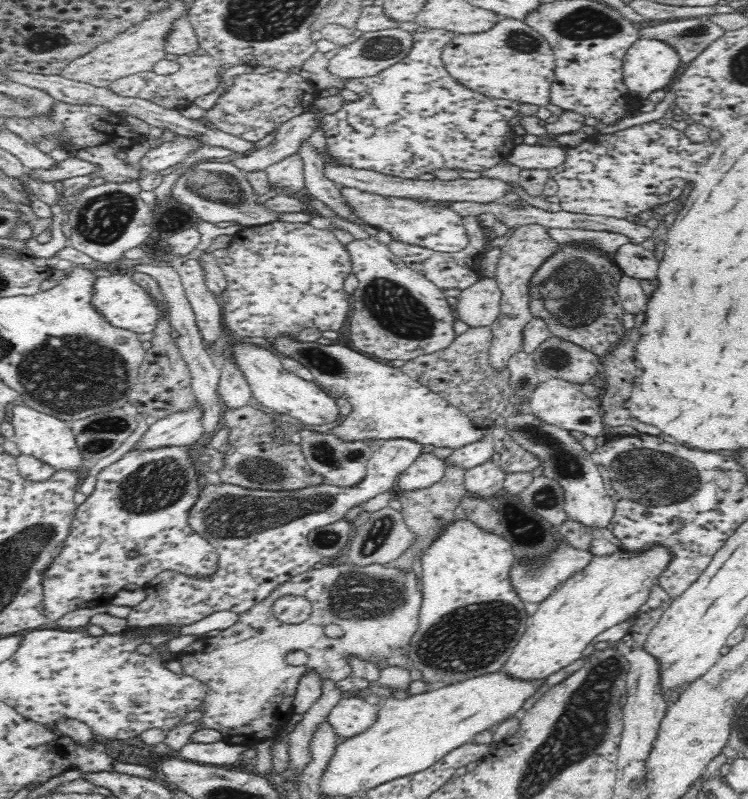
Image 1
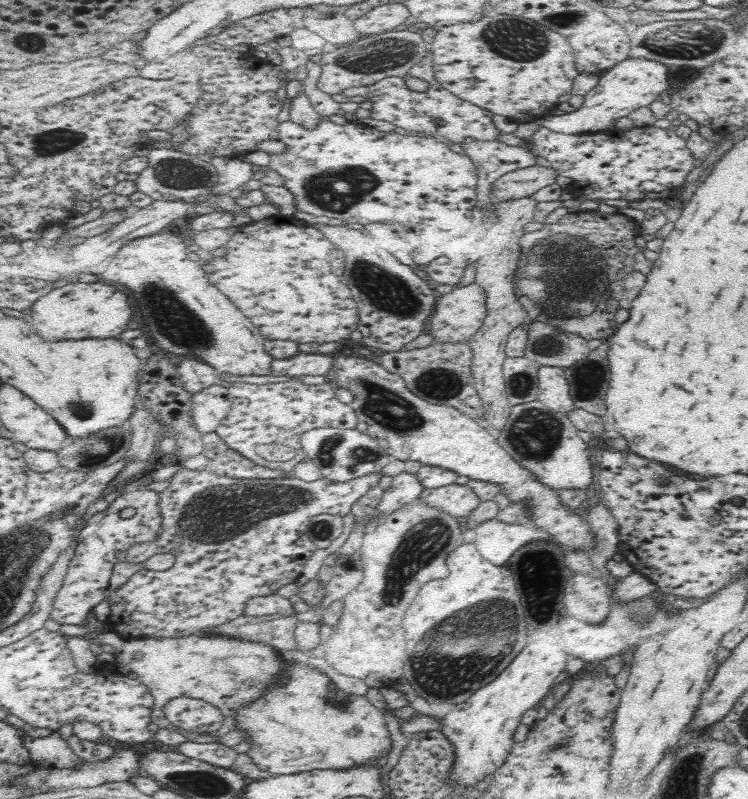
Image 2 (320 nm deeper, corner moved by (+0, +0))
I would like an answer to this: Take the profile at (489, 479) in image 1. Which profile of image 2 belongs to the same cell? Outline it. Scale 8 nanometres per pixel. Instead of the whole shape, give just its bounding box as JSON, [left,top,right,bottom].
[416,481,480,519]

